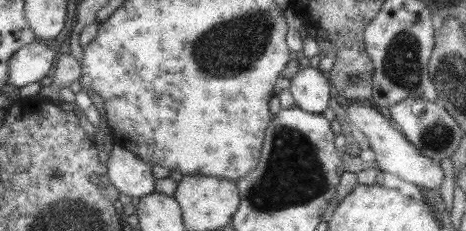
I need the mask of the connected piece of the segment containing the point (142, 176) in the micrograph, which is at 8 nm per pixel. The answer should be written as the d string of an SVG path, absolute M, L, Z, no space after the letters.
M117 142L108 147L109 154L105 166L107 179L112 187L134 201L154 192L156 178L150 165Z

